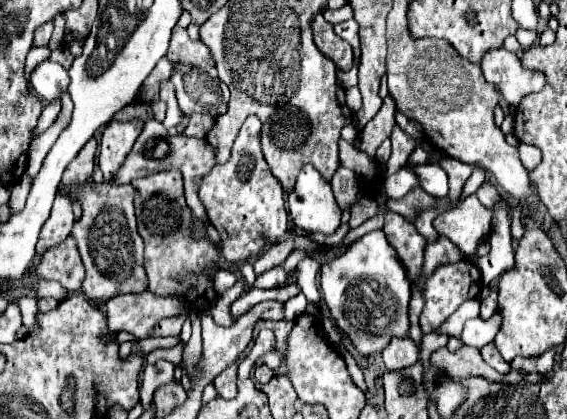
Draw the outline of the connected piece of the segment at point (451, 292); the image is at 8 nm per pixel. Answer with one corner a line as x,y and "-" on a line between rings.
459,261
459,263
449,263
449,265
439,265
431,275
427,275
423,287
421,287
421,295
423,295
423,311
419,317
419,325
423,333
433,333
451,313
457,311
457,307
467,301
473,299
481,293
481,275
479,275
479,267
471,261

